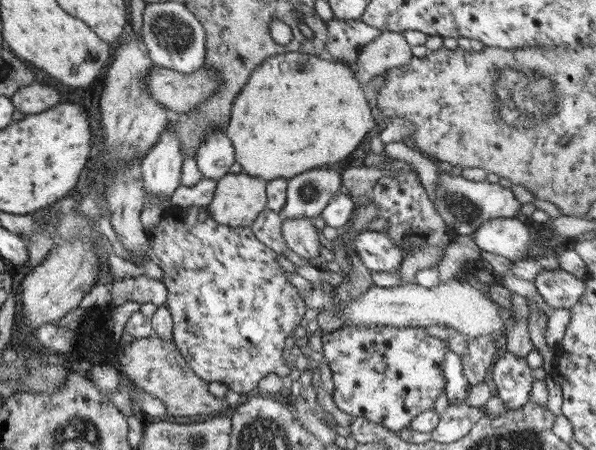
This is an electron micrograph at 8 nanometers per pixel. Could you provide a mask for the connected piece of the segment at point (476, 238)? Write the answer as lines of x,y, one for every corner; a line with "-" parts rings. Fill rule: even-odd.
519,216
513,218
495,218
481,222
480,225
470,233
470,236
480,250
489,251
489,253
494,253
495,255
502,255
509,260
515,261
528,257
527,248
532,242
529,228
530,224
522,223
521,217

